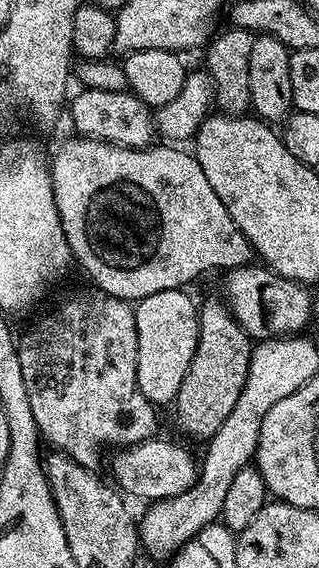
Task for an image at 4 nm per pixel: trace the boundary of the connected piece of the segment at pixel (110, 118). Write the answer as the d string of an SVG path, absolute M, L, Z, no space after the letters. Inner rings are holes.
M80 89L80 94L69 102L74 133L84 138L96 138L98 142L112 142L115 146L128 146L142 150L152 145L155 133L155 119L152 107L147 106L135 94L123 91L101 91Z

